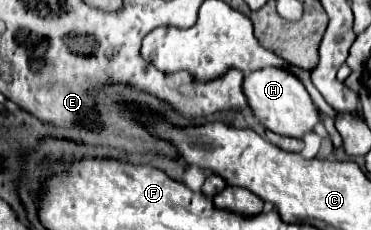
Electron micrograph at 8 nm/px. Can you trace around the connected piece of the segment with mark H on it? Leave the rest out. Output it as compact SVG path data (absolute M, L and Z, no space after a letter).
M265 67L251 73L249 77L245 77L243 91L249 99L249 107L253 109L253 113L257 113L263 125L273 133L279 133L285 137L303 137L305 133L313 131L315 125L319 125L323 119L323 113L313 103L305 85L285 69Z

